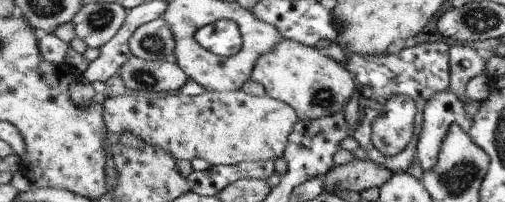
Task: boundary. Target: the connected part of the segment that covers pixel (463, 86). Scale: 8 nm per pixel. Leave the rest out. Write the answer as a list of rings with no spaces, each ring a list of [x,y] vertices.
[[[452,45],[449,49],[449,91],[457,95],[464,104],[465,112],[472,117],[480,109],[482,102],[467,96],[467,83],[474,76],[485,73],[485,63],[485,54],[468,45]]]

